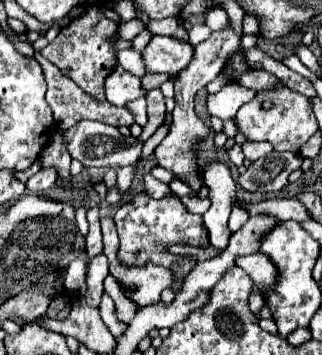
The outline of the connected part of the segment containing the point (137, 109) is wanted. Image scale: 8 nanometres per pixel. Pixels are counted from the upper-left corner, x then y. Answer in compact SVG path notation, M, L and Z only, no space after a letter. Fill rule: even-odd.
M138 98L138 102L130 102L130 104L126 104L128 108L130 108L130 112L134 114L134 120L136 120L136 124L140 124L140 126L144 126L146 124L146 100L144 98Z

